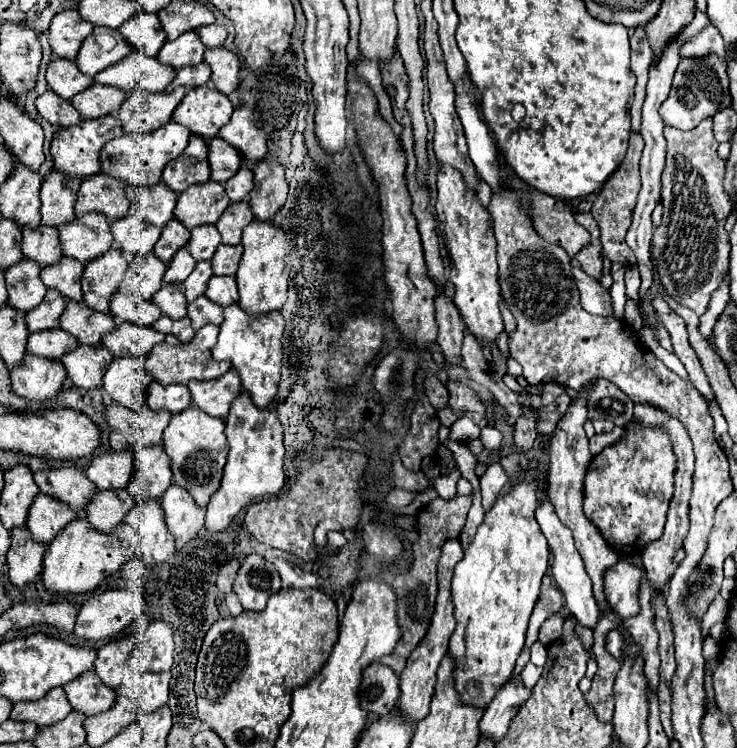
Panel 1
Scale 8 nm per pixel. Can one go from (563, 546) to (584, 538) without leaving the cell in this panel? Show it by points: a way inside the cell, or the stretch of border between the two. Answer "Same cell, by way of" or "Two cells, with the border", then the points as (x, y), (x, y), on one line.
Two cells, with the border (548, 498), (555, 507), (559, 520), (573, 533), (575, 546), (583, 559), (587, 574), (592, 580), (593, 594), (597, 604), (599, 604), (602, 615)

